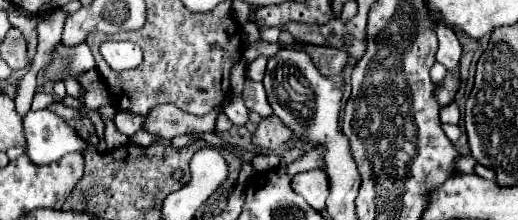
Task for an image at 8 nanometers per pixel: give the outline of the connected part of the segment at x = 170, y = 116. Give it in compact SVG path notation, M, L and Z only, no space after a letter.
M162 104L156 106L150 114L148 114L148 122L146 122L146 130L152 134L158 134L162 138L172 140L178 134L186 134L190 130L198 130L198 132L210 132L214 130L214 122L216 116L222 112L222 104L214 106L214 110L202 118L190 116L182 110L178 110L172 104Z

